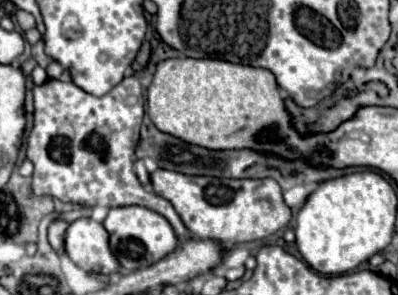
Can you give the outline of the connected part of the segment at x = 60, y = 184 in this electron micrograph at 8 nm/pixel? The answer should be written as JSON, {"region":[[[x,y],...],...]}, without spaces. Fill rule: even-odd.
{"region":[[[124,77],[110,93],[96,97],[72,81],[48,79],[34,87],[34,127],[28,135],[26,157],[34,163],[32,191],[82,207],[142,205],[168,219],[182,239],[188,229],[172,203],[144,187],[132,165],[144,117],[142,85],[136,77]]]}

